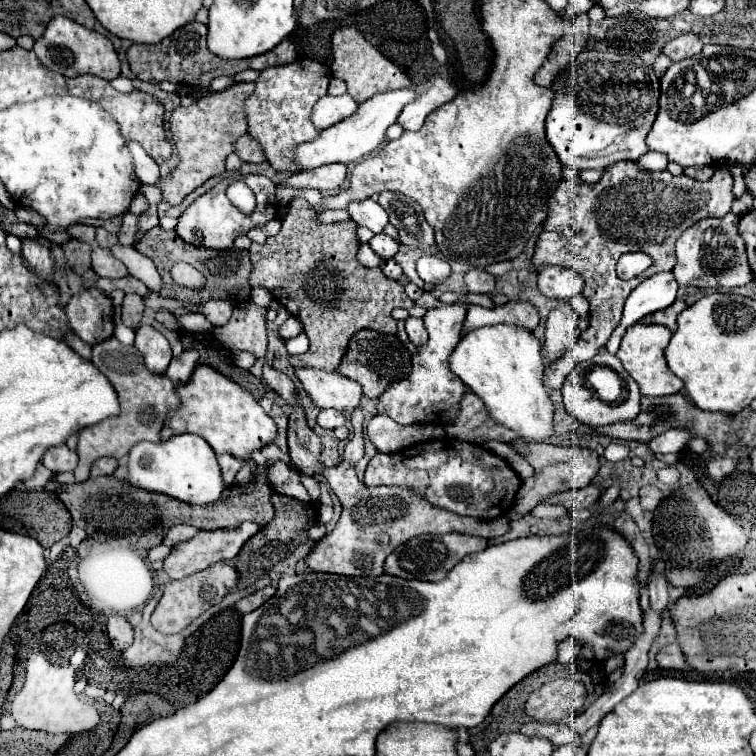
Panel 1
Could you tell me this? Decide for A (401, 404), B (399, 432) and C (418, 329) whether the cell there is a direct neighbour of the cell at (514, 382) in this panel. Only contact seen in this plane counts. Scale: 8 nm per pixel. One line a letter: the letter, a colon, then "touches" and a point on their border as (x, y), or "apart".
A: touches (449, 367)
B: apart
C: apart

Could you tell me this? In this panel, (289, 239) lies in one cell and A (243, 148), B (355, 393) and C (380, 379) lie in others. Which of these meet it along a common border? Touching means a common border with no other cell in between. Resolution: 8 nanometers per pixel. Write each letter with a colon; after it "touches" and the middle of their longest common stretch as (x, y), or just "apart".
A: apart
B: touches (316, 368)
C: touches (356, 332)

